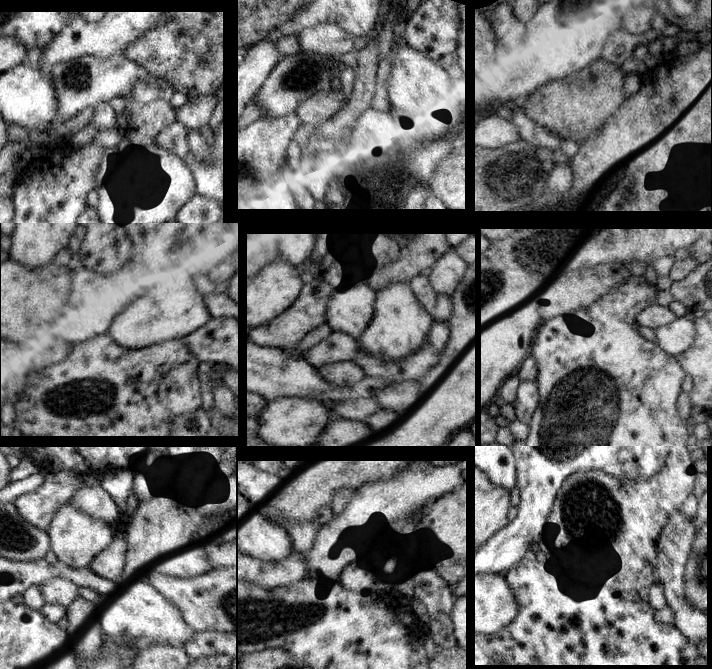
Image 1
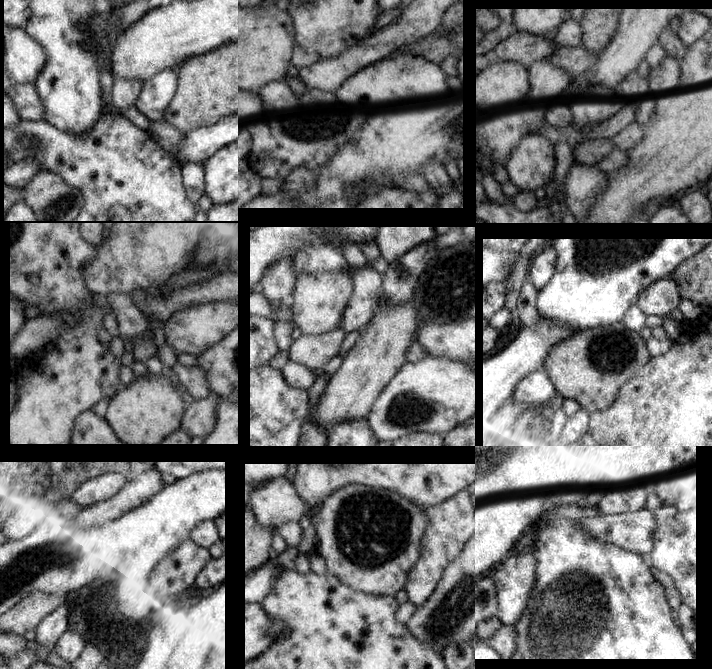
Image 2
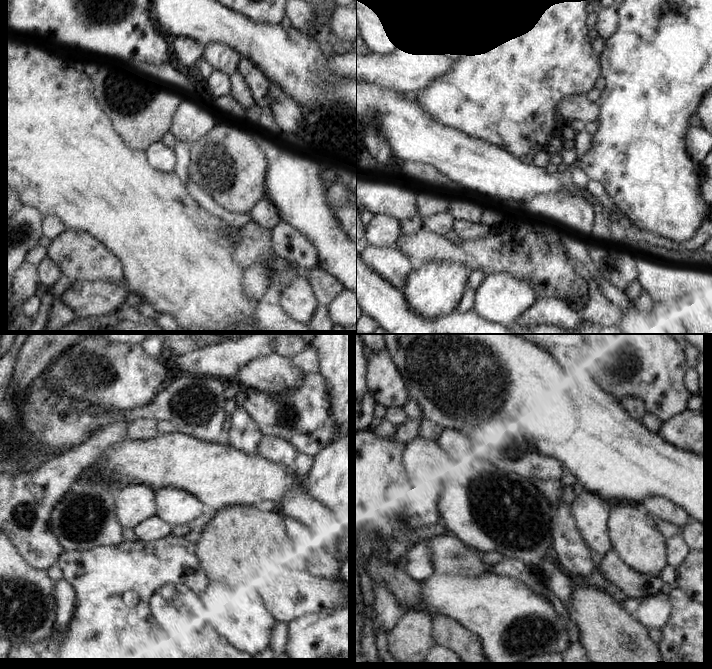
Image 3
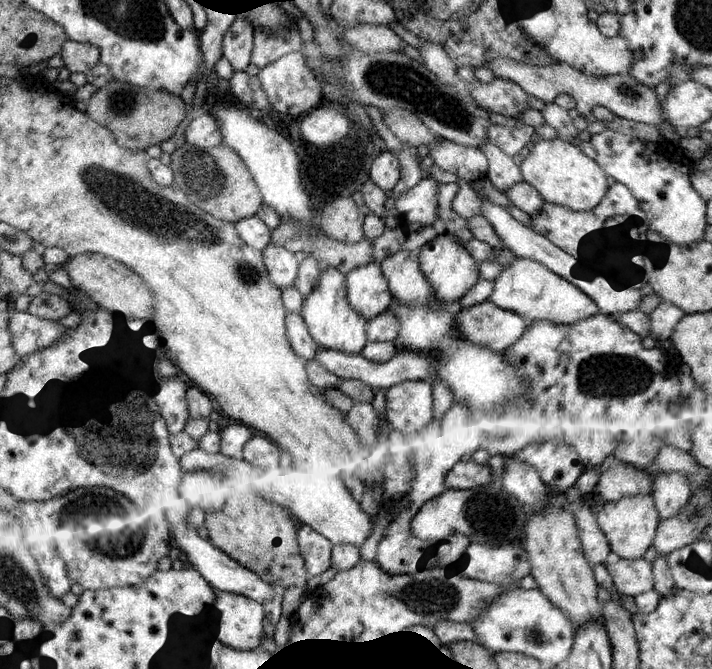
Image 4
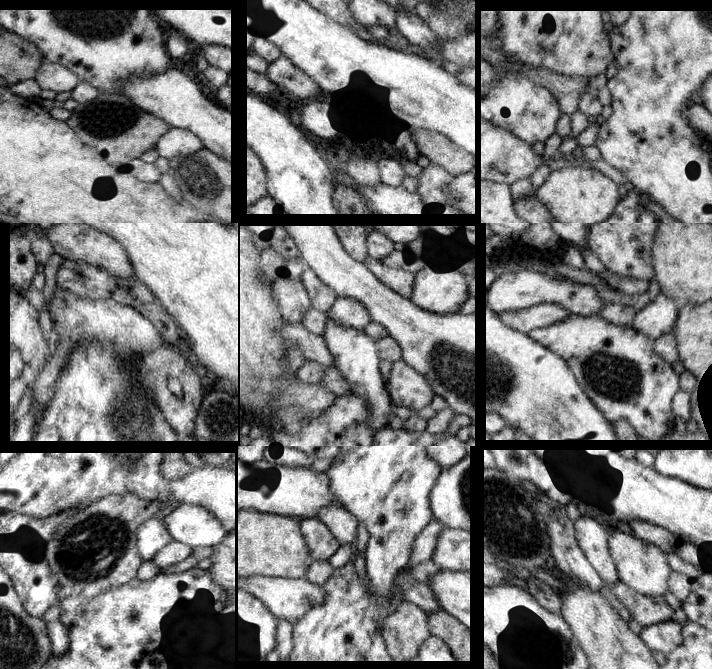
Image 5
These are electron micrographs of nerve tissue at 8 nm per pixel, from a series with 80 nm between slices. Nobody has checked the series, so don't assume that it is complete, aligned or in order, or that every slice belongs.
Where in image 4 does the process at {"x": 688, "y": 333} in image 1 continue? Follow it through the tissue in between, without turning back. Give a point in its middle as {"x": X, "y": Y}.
{"x": 29, "y": 334}

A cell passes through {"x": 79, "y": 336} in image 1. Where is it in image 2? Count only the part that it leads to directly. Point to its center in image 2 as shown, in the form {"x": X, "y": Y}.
{"x": 423, "y": 16}

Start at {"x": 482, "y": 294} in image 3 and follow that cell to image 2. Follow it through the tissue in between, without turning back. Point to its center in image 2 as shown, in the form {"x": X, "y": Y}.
{"x": 407, "y": 79}

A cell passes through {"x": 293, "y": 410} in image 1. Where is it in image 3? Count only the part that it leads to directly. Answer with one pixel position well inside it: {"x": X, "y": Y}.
{"x": 387, "y": 383}

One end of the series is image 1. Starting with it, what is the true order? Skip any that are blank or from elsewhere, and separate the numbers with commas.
1, 4, 2, 5, 3

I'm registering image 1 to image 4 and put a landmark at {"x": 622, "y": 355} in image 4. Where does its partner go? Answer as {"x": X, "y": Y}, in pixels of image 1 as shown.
{"x": 77, "y": 380}

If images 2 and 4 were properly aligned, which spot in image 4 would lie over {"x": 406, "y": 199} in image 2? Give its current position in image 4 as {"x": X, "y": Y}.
{"x": 527, "y": 455}

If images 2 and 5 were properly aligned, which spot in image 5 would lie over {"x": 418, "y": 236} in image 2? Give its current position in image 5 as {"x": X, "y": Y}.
{"x": 535, "y": 475}

